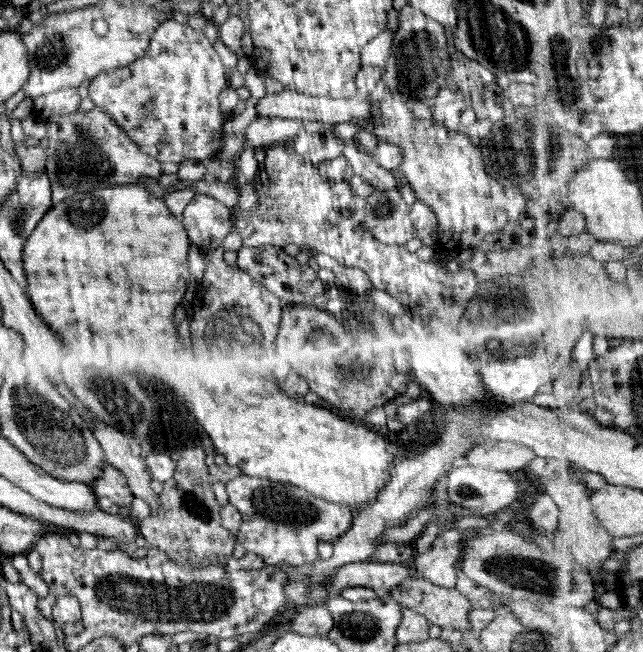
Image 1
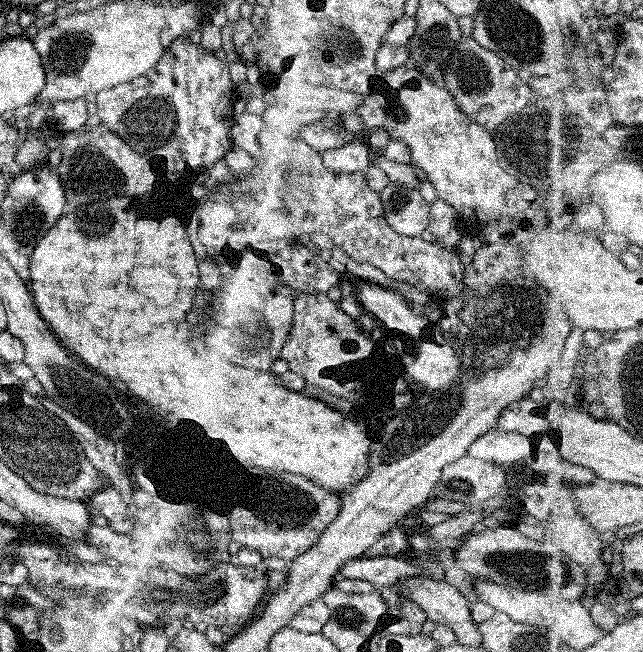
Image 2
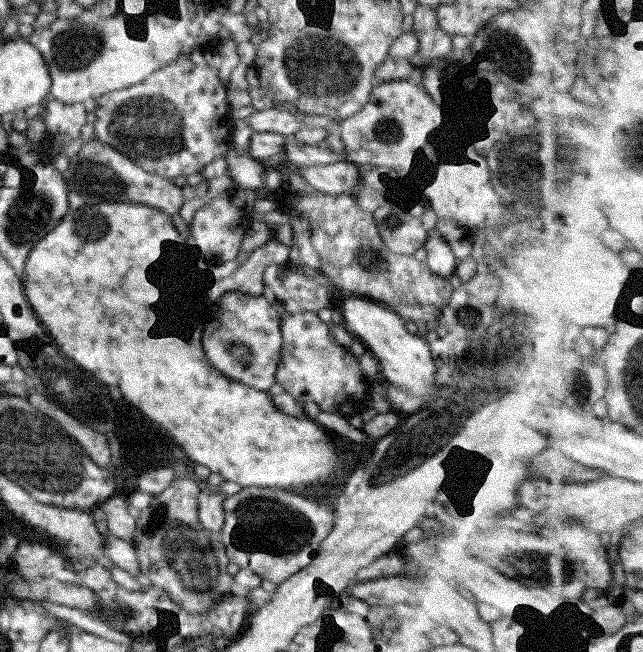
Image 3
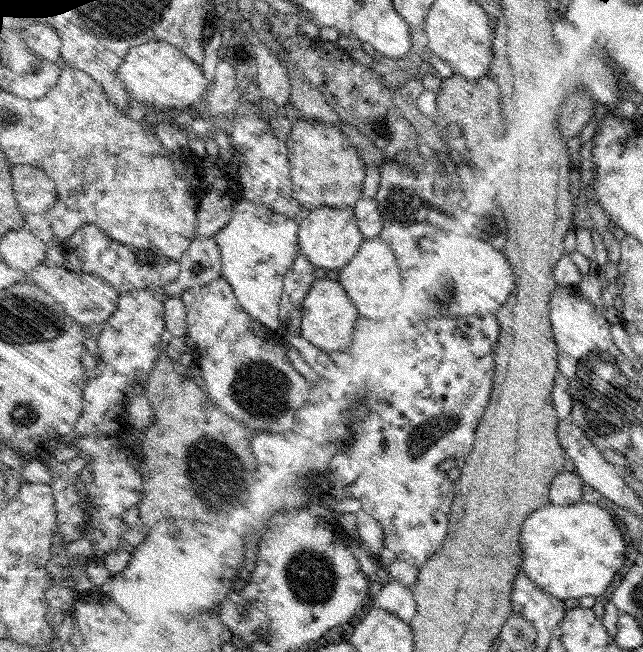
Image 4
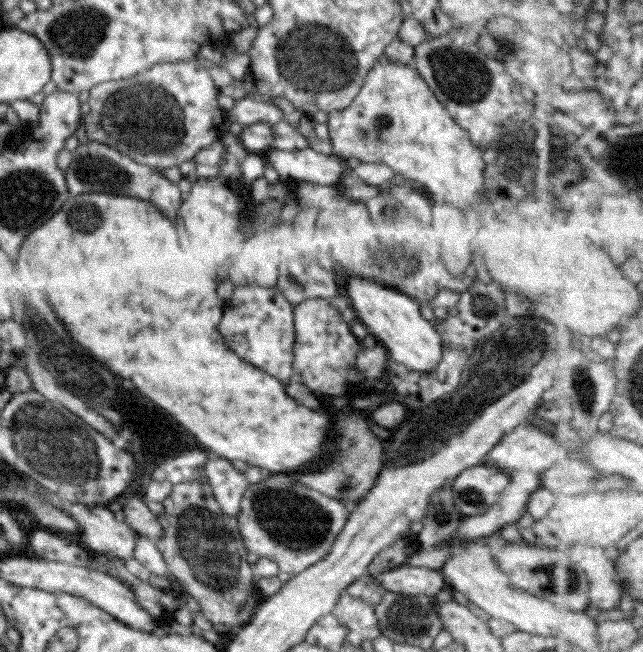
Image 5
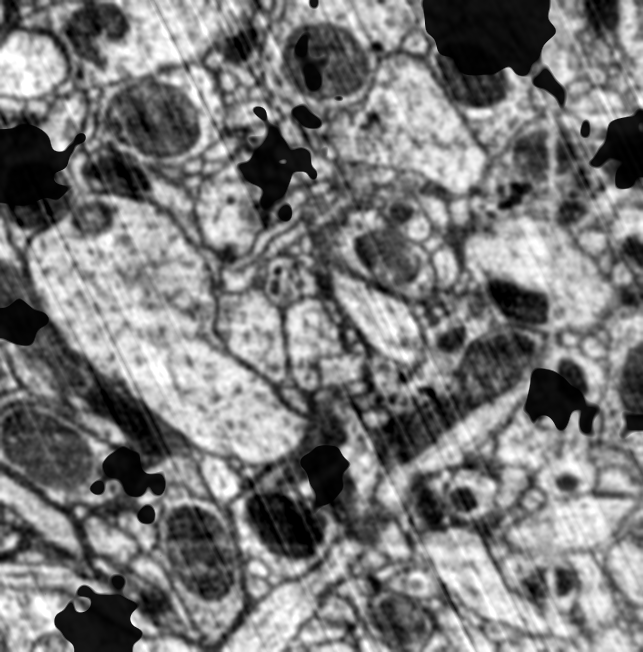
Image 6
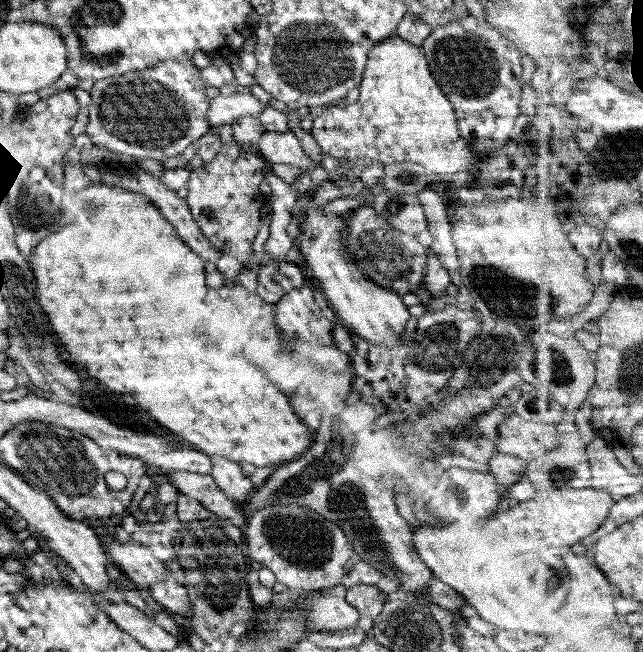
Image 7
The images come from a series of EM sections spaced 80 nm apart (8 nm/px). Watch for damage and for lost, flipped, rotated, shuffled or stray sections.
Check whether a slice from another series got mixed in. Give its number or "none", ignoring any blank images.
4

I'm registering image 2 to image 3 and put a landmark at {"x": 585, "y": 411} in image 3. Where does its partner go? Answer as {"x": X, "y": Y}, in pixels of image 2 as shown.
{"x": 583, "y": 413}

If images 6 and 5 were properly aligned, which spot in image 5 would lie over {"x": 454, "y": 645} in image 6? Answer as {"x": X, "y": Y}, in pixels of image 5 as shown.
{"x": 464, "y": 644}

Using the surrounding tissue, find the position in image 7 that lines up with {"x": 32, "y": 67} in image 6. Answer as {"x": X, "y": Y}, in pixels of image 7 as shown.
{"x": 23, "y": 59}

